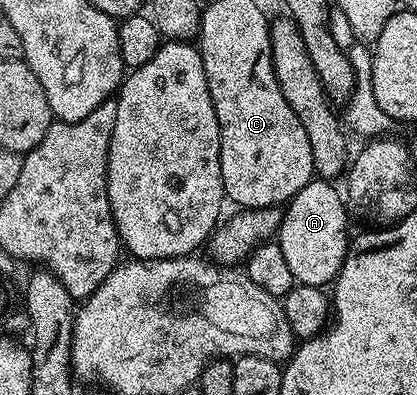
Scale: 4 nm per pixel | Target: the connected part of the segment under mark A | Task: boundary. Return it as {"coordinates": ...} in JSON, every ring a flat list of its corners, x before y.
{"coordinates":[[314,178,284,205,281,229,277,232,275,240,280,244,283,258,287,258,287,267,291,269,297,284,316,288,332,285,351,251,351,216,342,193,338,189,337,193,333,187,328,180]]}

